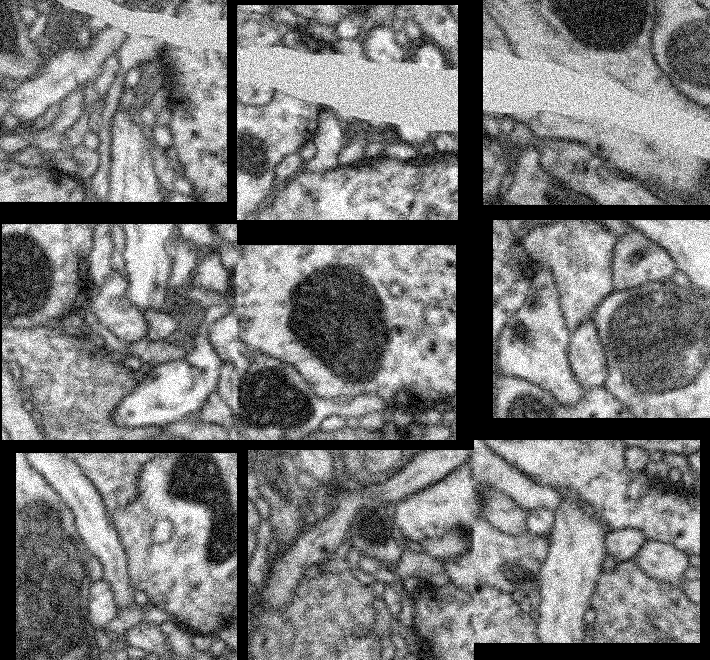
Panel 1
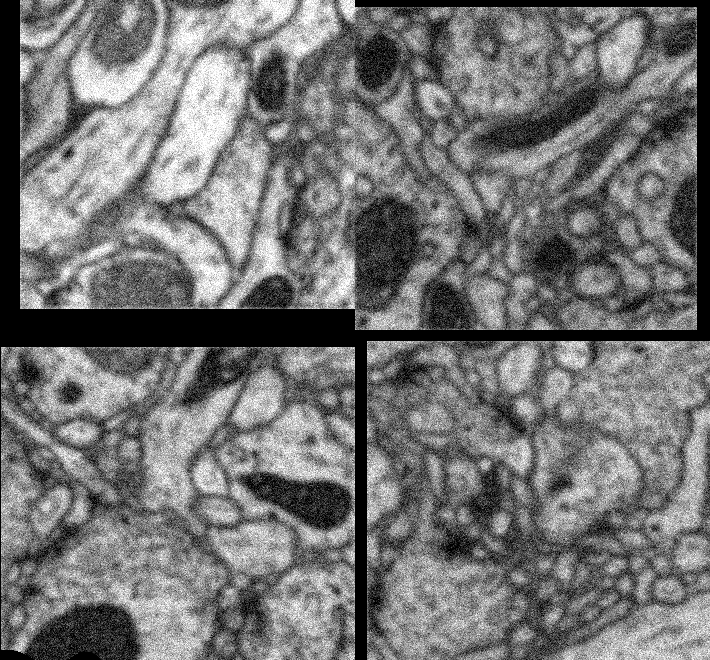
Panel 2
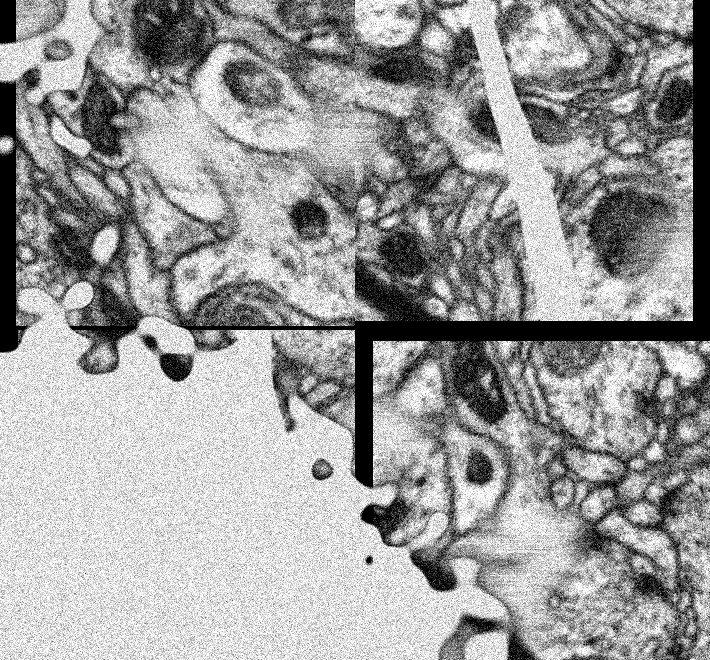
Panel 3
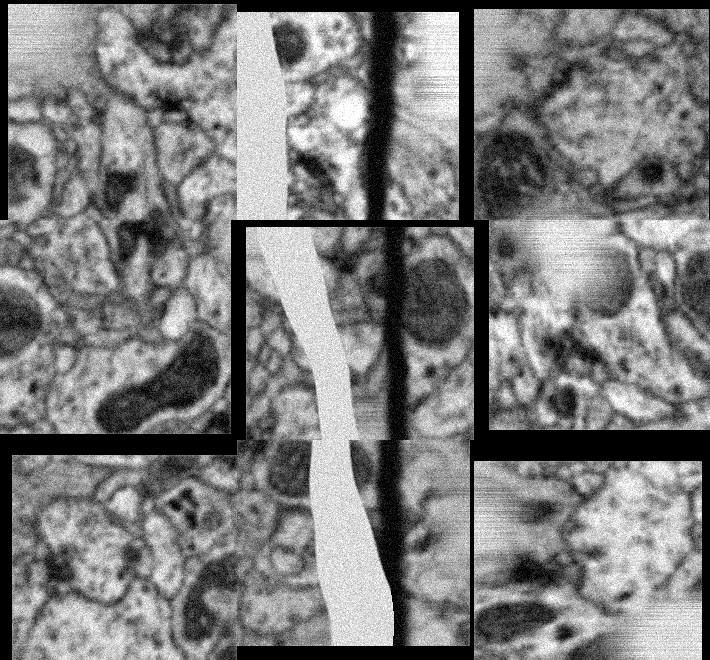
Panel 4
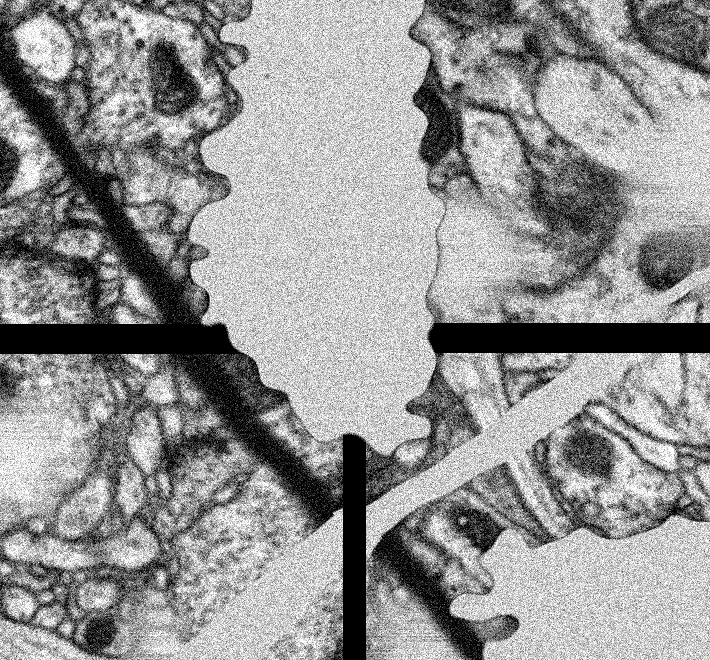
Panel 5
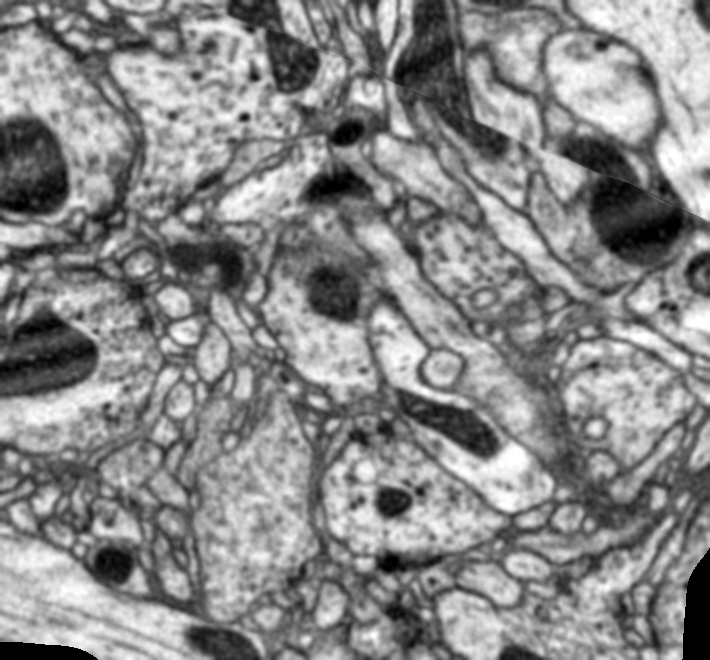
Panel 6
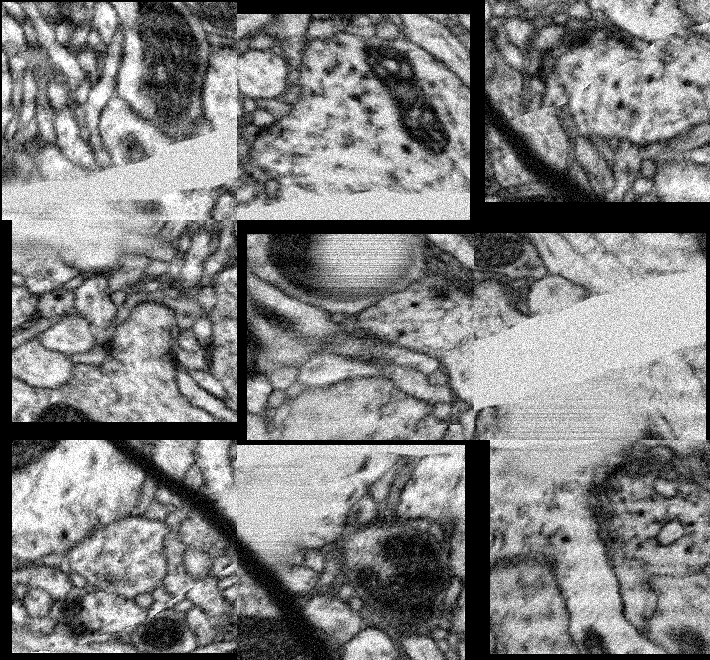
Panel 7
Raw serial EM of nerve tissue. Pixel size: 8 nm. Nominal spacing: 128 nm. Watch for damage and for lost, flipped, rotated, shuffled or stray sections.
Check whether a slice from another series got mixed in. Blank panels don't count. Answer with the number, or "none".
4

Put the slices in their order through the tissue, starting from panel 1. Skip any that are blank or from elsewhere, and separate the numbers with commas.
1, 2, 3, 5, 6, 7

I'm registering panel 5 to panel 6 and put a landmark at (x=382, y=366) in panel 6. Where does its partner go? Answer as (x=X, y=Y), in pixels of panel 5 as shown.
(x=322, y=452)

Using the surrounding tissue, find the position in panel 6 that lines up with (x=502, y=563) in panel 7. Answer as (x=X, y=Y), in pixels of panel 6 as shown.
(x=289, y=286)

